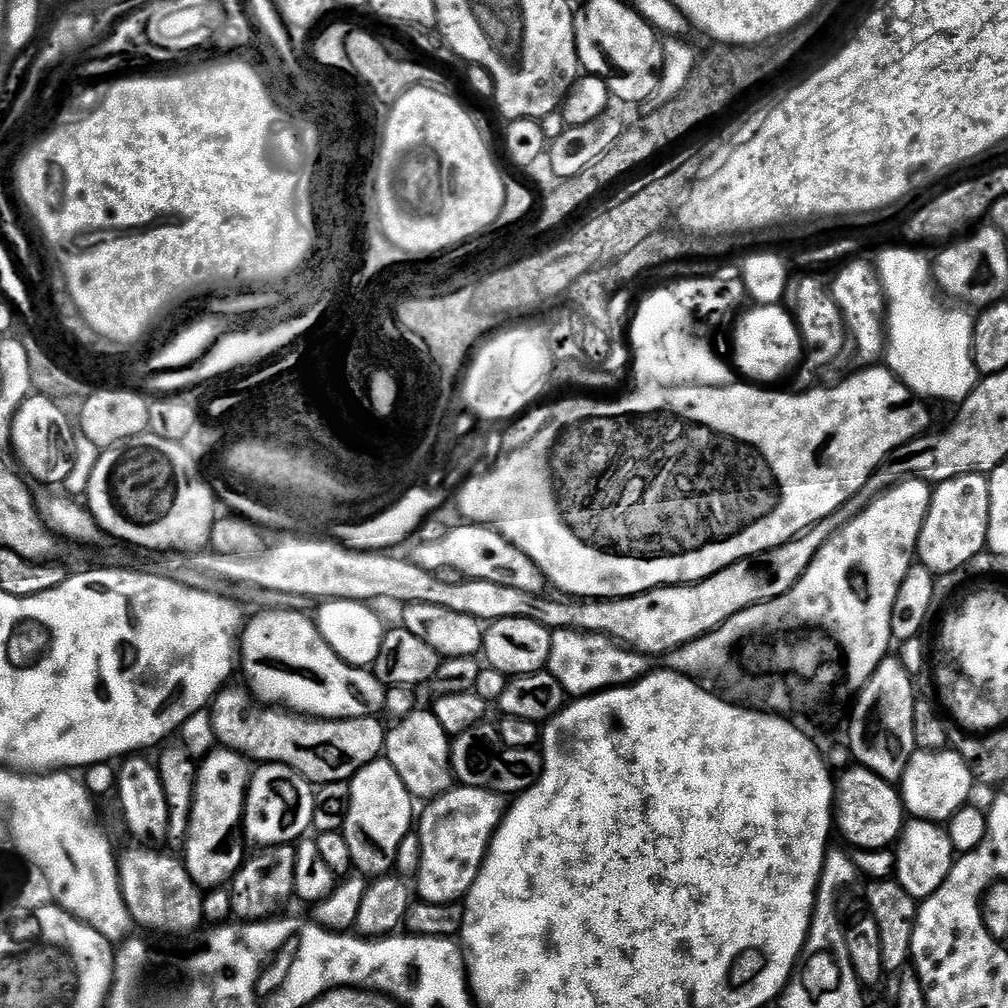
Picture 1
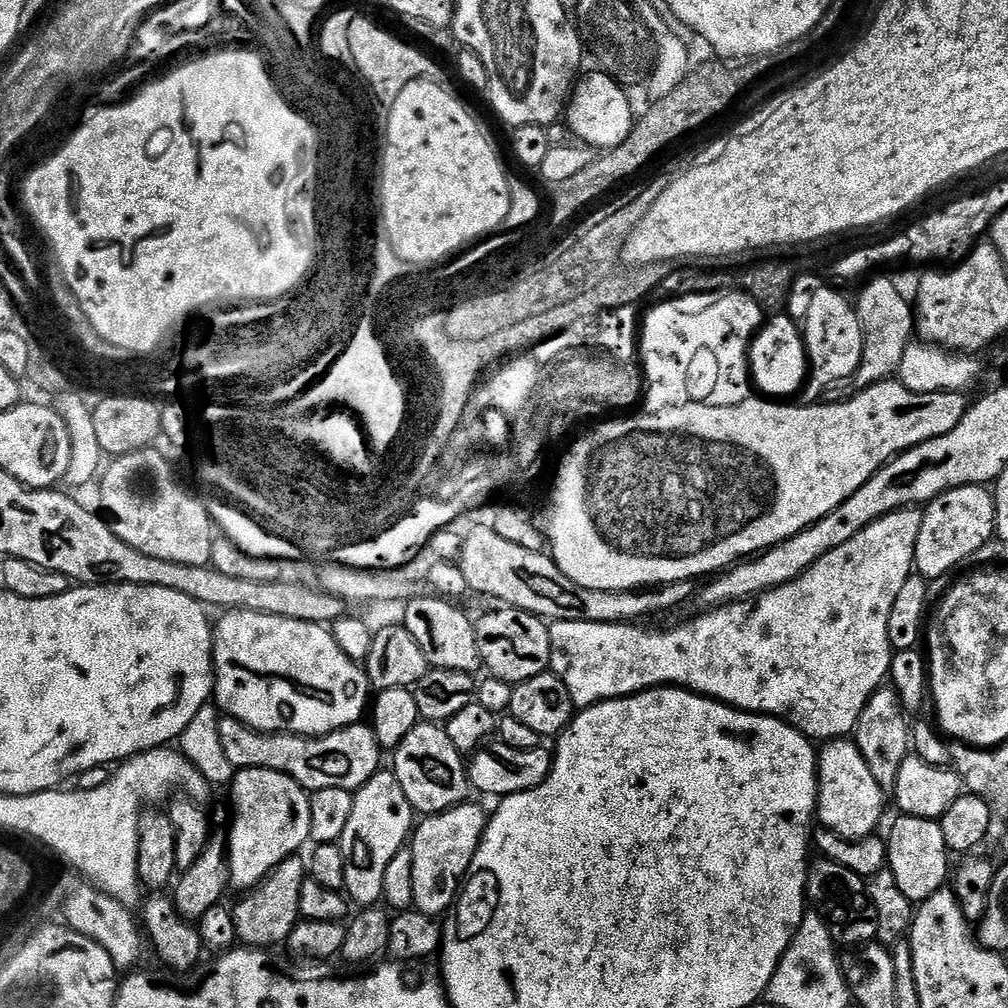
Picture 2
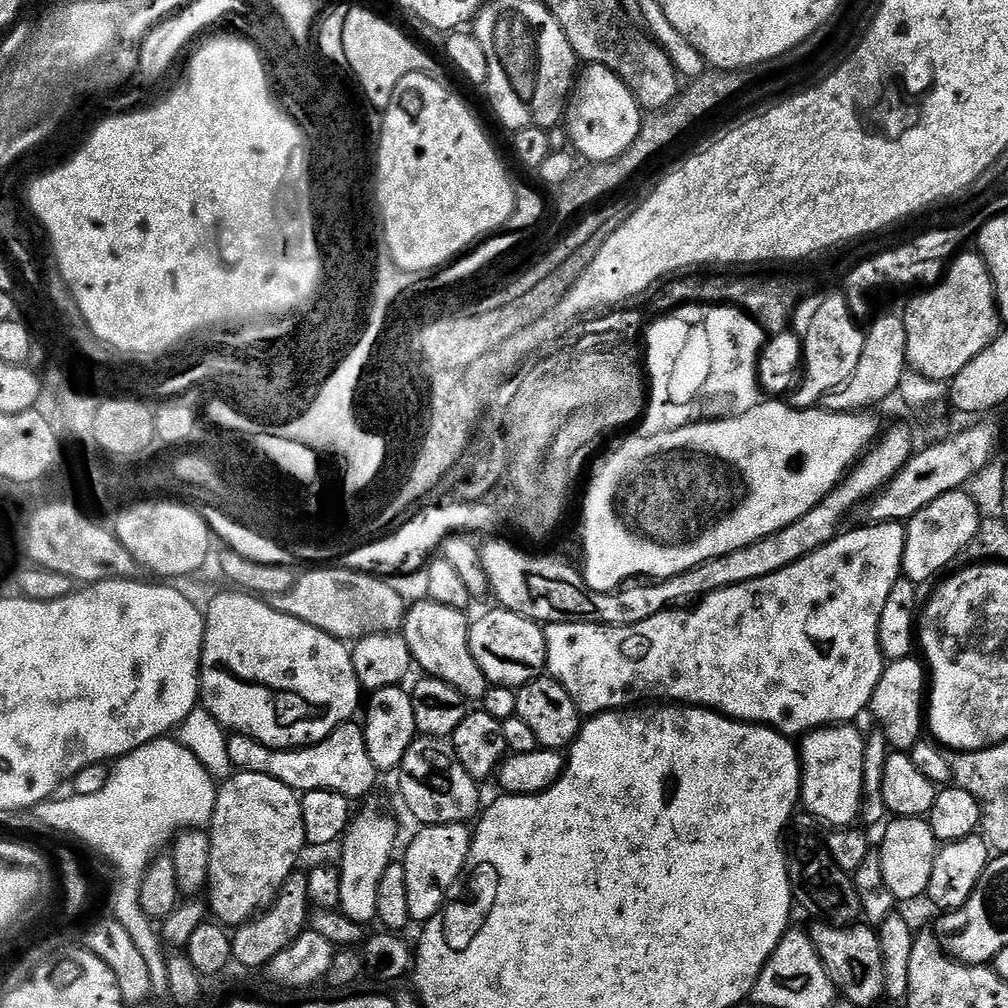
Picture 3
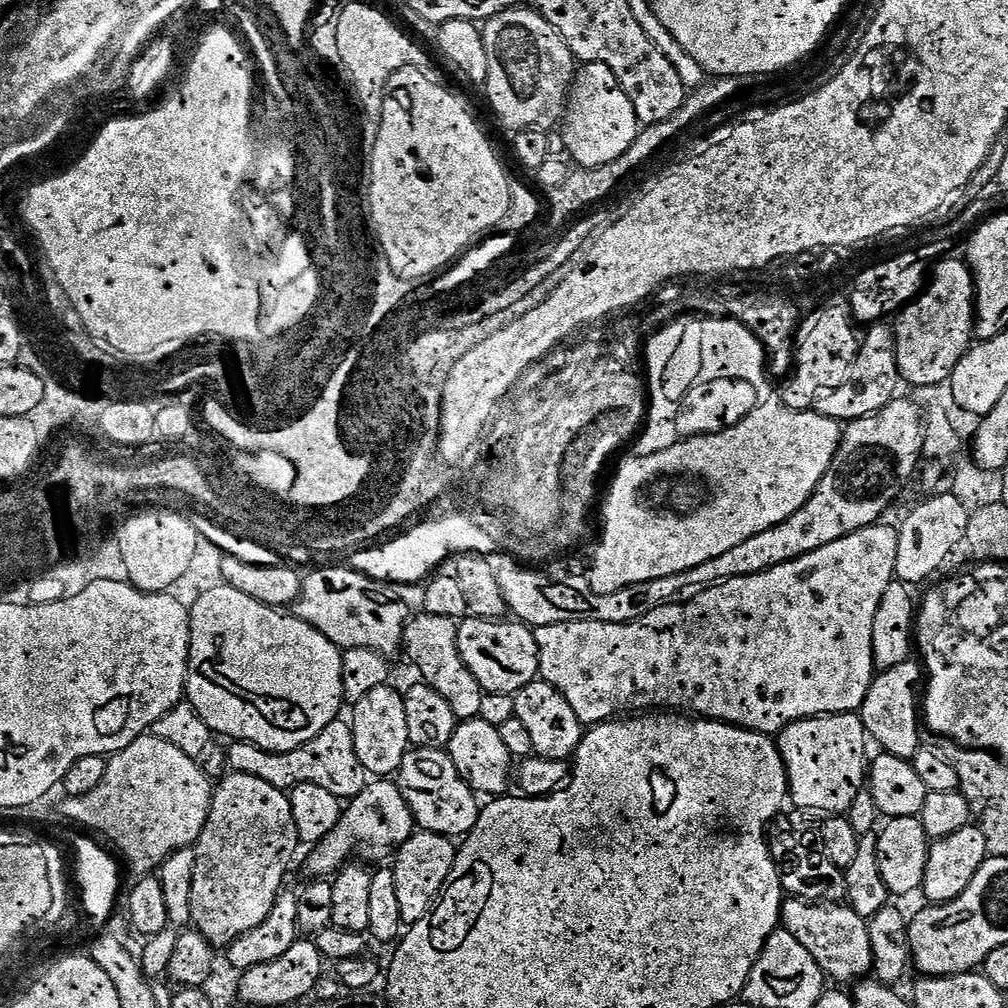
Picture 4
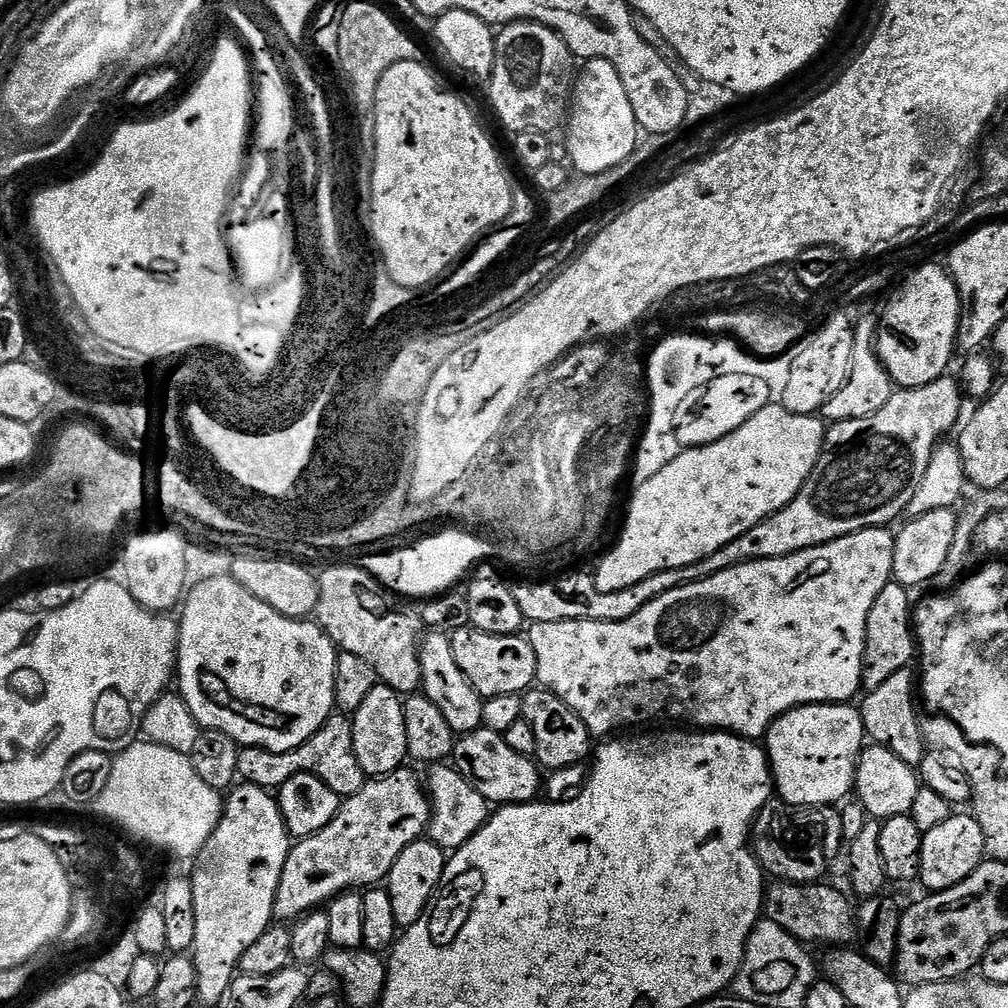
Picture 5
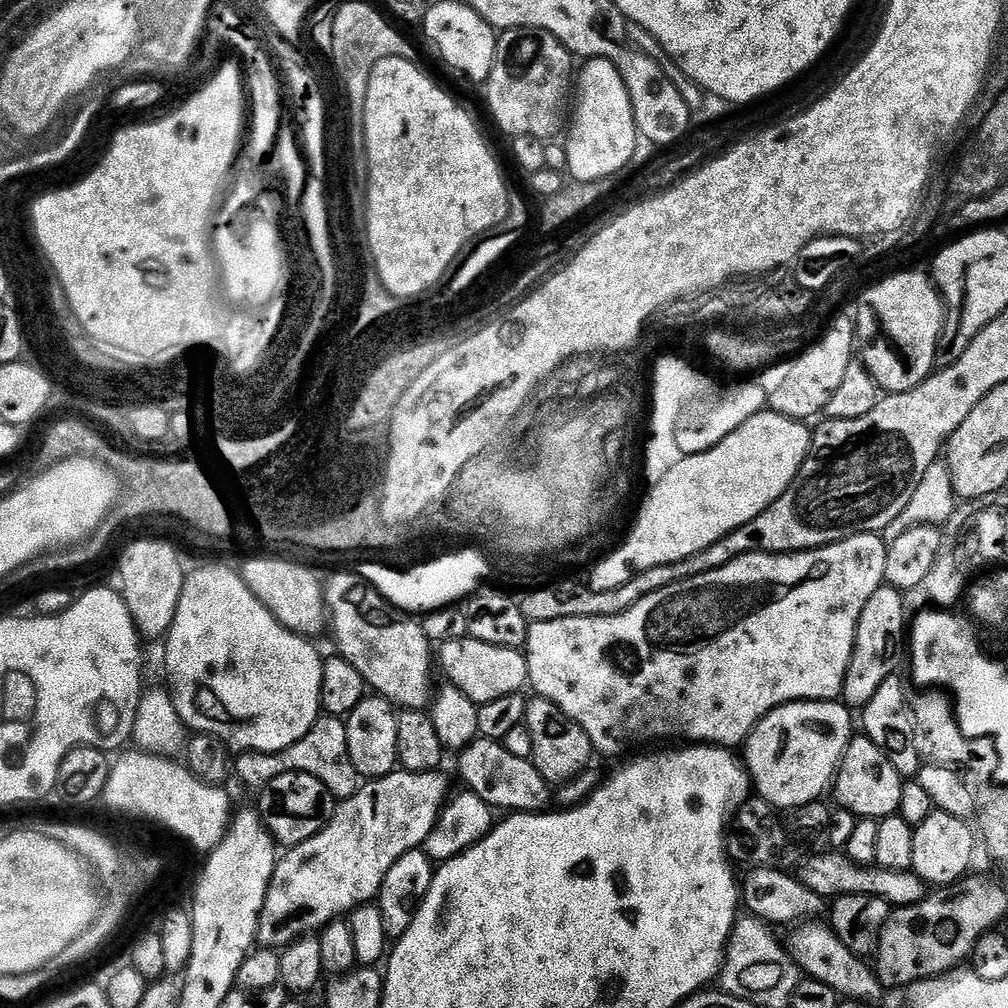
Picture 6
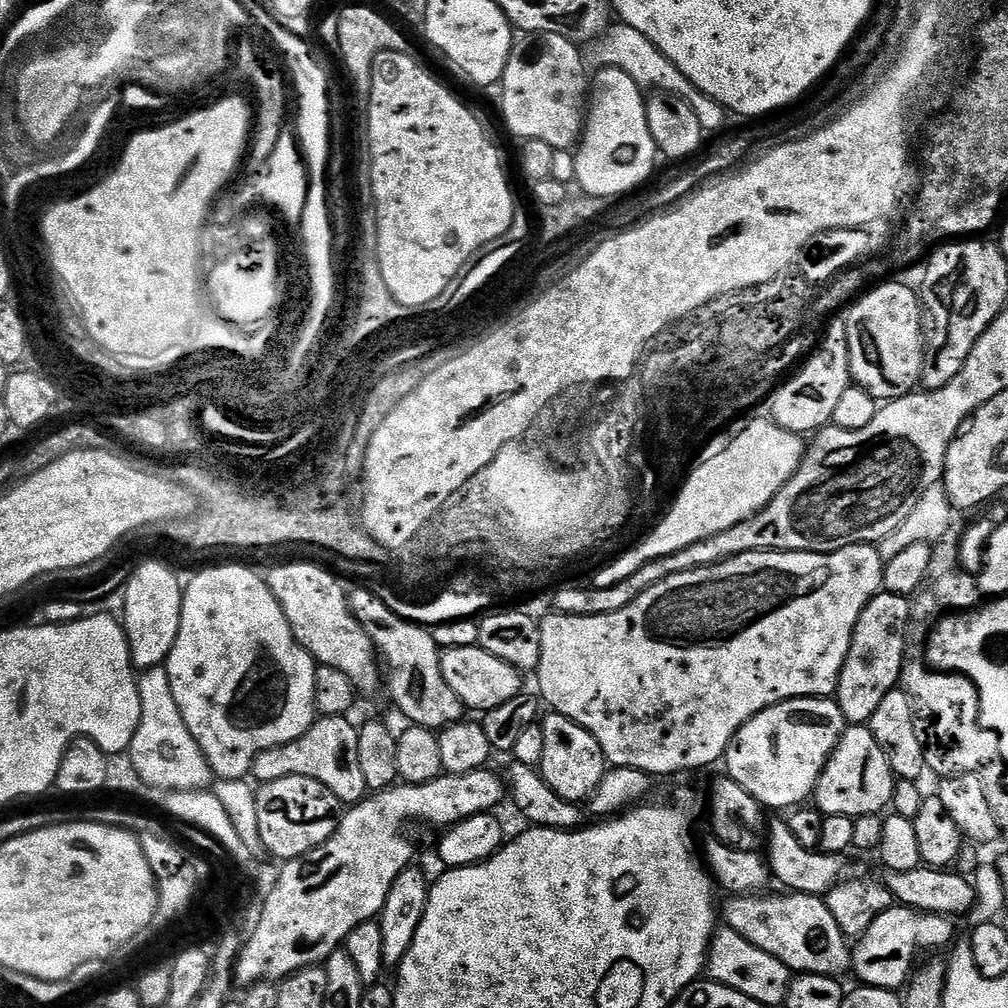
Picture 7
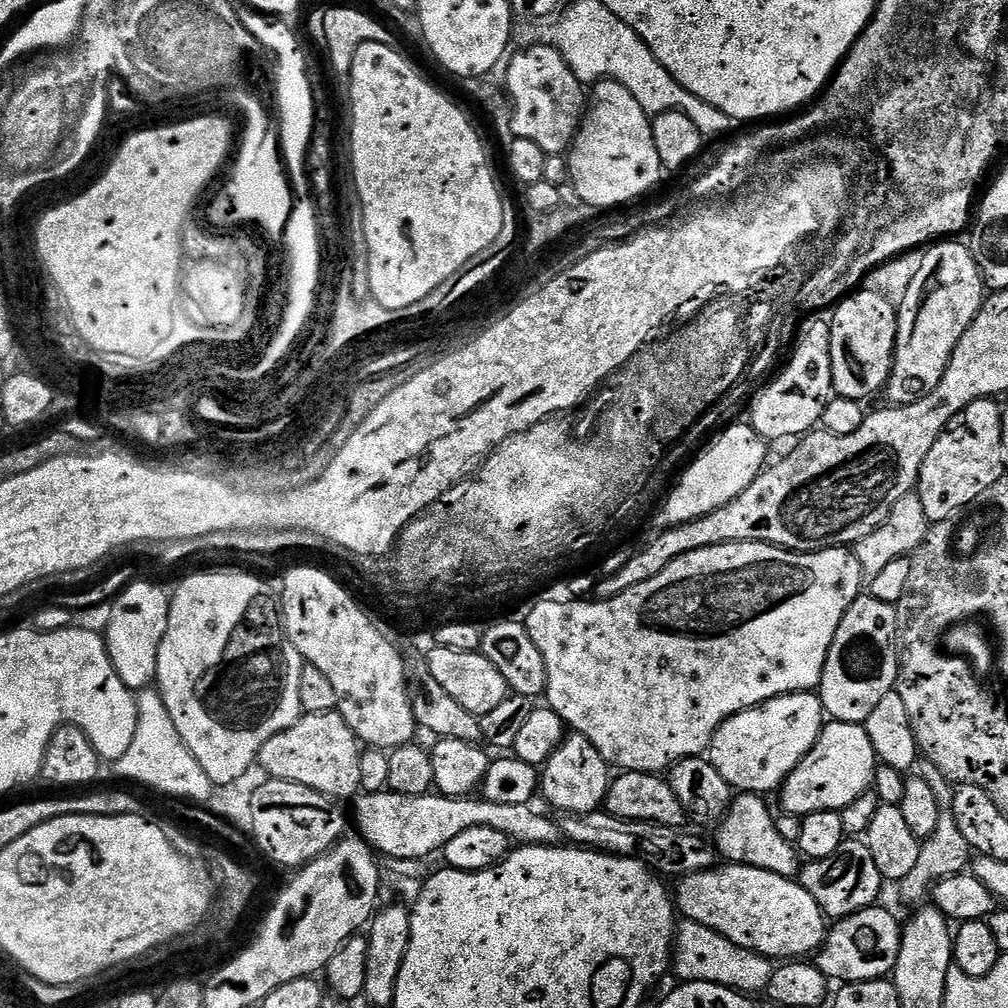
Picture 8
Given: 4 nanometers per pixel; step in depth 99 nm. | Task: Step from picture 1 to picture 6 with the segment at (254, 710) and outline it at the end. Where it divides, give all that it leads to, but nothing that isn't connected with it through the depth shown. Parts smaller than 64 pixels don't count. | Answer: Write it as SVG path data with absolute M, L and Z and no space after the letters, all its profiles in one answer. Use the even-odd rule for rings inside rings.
M324 714L294 746L281 752L241 752L234 760L234 776L246 787L256 788L255 790L262 790L270 786L274 778L291 772L314 774L314 778L325 784L337 801L349 800L360 789L362 779L351 761L347 723L341 717Z

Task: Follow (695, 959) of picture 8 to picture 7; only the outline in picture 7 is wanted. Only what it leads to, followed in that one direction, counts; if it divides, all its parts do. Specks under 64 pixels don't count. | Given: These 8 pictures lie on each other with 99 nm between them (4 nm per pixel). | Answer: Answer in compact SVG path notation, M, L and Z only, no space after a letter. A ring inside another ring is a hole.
M727 926L717 927L712 933L712 943L708 945L706 976L715 983L734 989L738 994L749 996L751 1000L756 1000L762 1006L783 1005L790 979L788 967L778 962L774 954L766 954L766 950L758 950L754 942L742 938L742 934Z

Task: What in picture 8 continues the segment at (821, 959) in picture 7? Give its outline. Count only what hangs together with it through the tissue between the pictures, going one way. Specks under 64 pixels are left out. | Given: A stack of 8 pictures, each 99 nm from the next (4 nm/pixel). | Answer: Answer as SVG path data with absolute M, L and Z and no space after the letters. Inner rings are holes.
M725 863L679 877L675 883L674 903L683 919L710 926L734 946L767 956L773 962L800 962L811 957L819 952L828 934L829 925L818 902L791 876Z

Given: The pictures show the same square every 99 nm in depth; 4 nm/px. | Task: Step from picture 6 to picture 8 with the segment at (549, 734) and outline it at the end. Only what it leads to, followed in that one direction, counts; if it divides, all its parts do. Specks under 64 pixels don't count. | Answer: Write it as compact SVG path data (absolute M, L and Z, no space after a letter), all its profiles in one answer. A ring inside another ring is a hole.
M575 734L565 735L564 740L550 754L550 758L542 766L540 772L539 795L552 808L557 808L557 813L577 816L599 812L605 807L608 798L608 785L610 783L610 766L598 754L594 742L585 736Z

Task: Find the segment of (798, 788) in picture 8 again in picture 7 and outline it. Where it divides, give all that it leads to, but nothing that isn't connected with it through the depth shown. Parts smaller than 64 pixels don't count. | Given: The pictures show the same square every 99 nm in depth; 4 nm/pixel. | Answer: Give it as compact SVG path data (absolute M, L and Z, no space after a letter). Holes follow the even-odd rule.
M854 724L845 727L840 733L840 741L828 755L816 779L814 804L824 816L875 816L891 805L896 781L897 777L893 775L890 762L882 746L878 746L871 727Z

